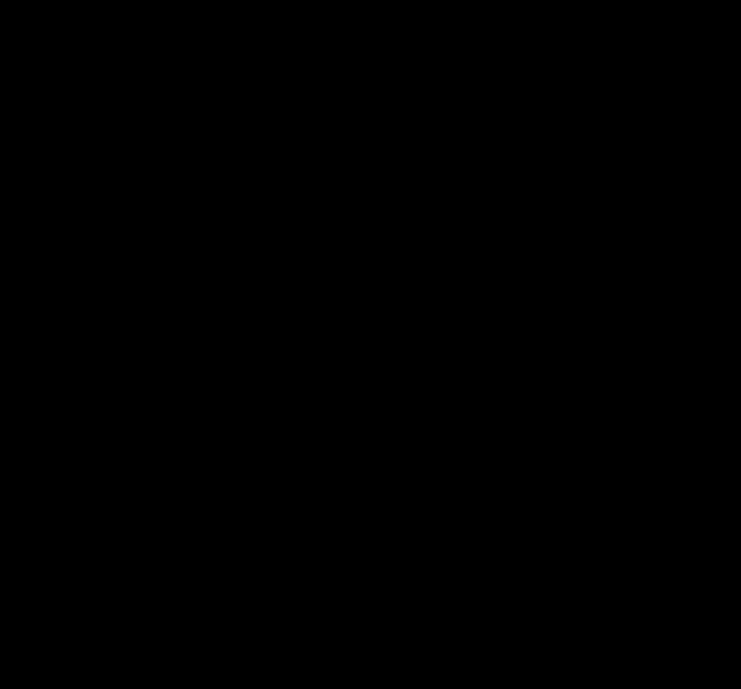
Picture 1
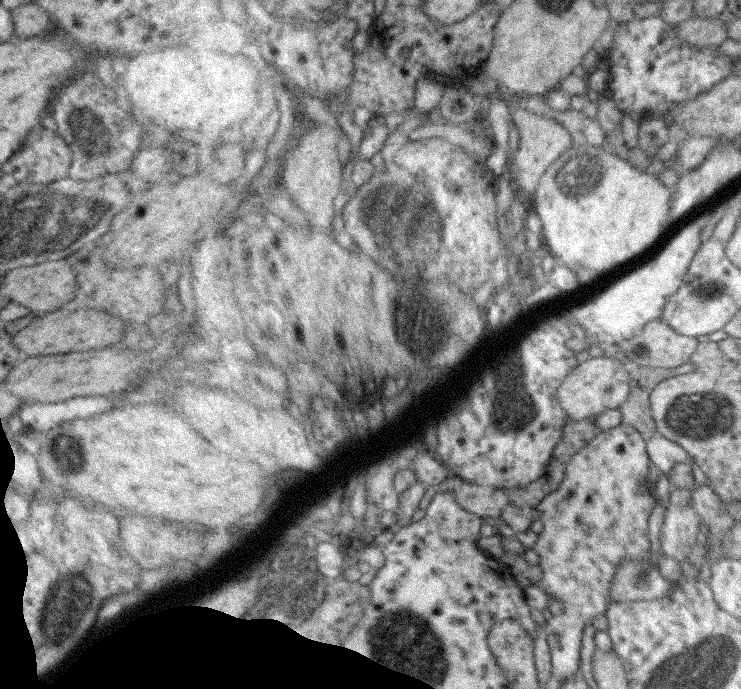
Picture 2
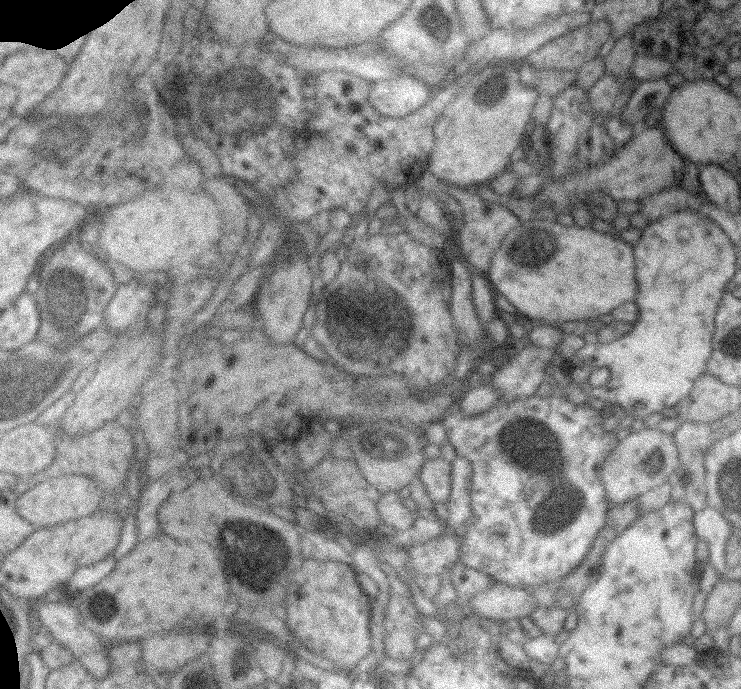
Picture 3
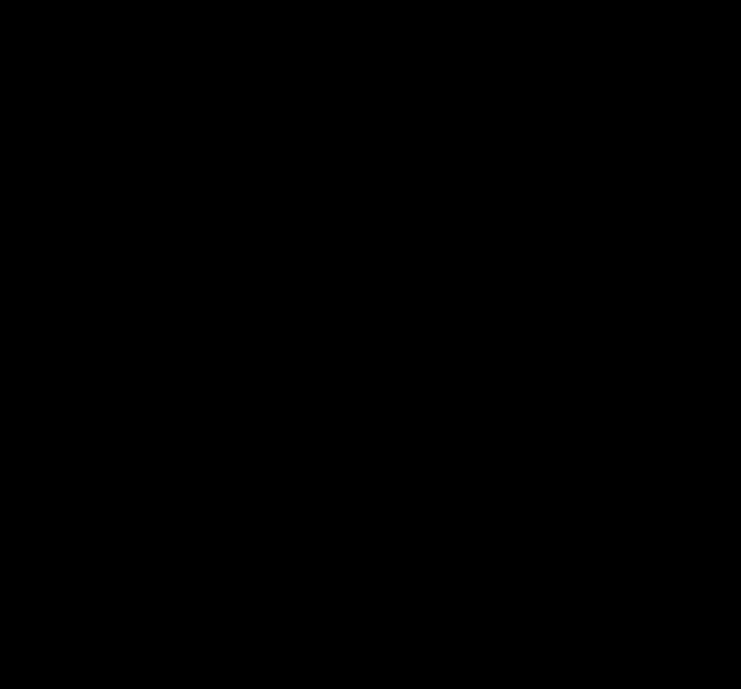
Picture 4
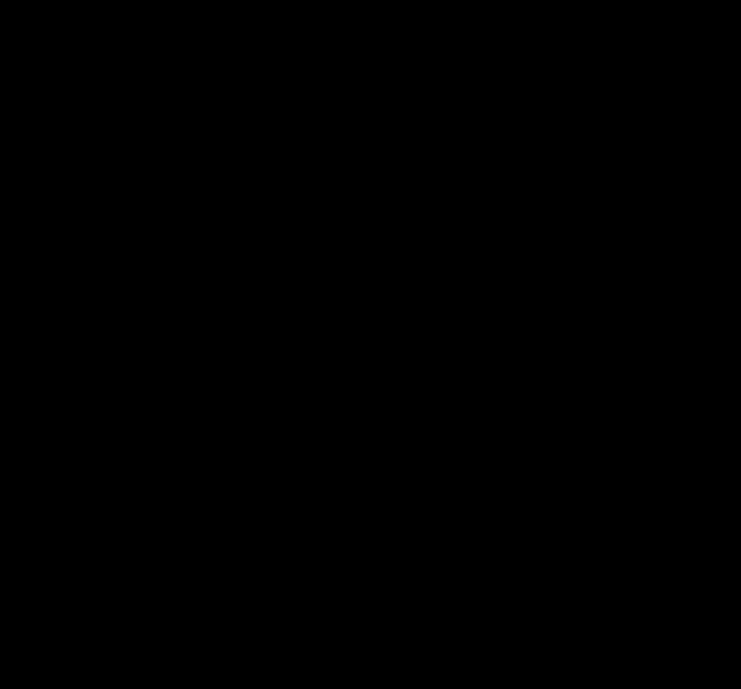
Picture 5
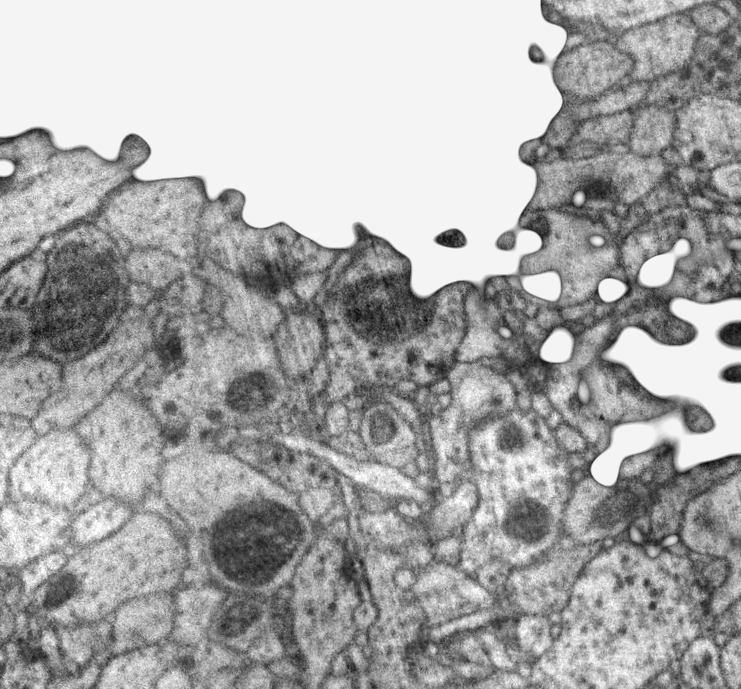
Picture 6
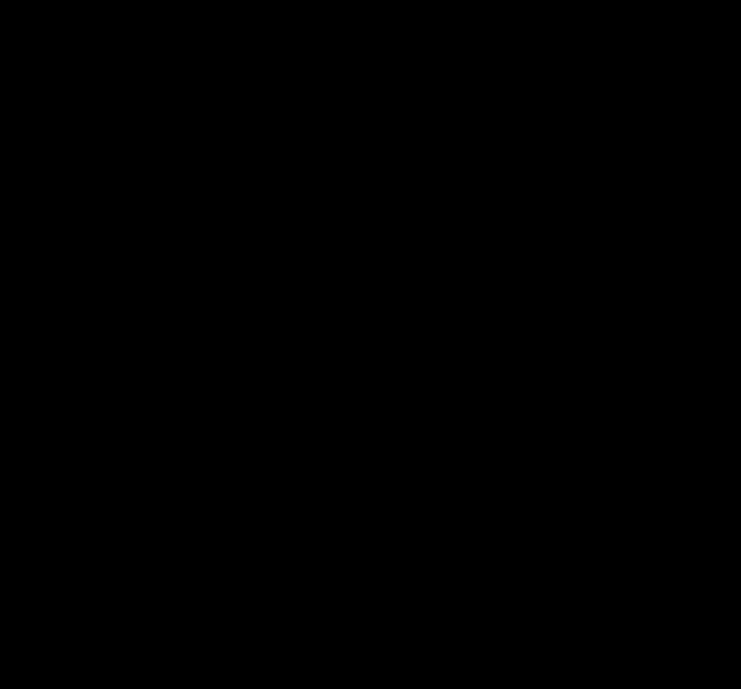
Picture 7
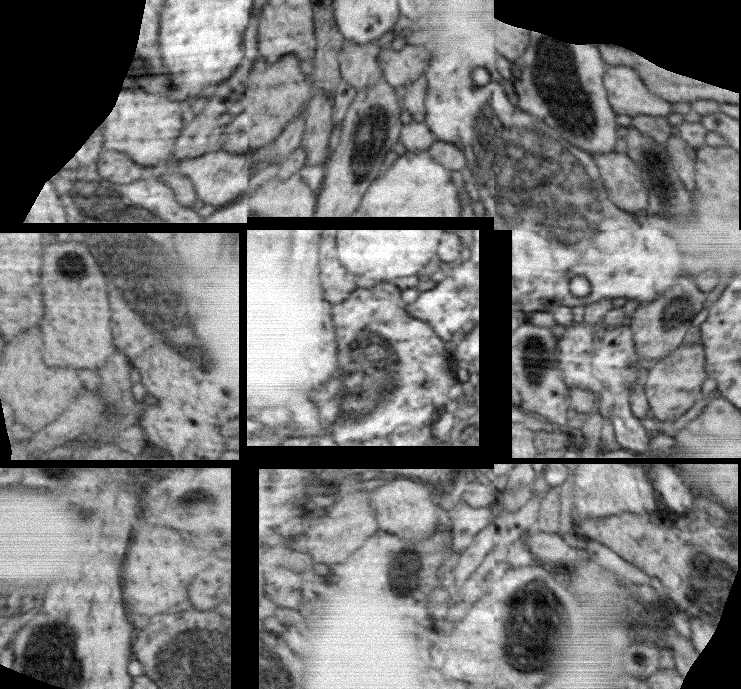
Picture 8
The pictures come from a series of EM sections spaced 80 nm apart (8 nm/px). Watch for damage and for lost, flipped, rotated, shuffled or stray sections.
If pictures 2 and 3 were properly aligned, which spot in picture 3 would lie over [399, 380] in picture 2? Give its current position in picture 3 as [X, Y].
[331, 422]

